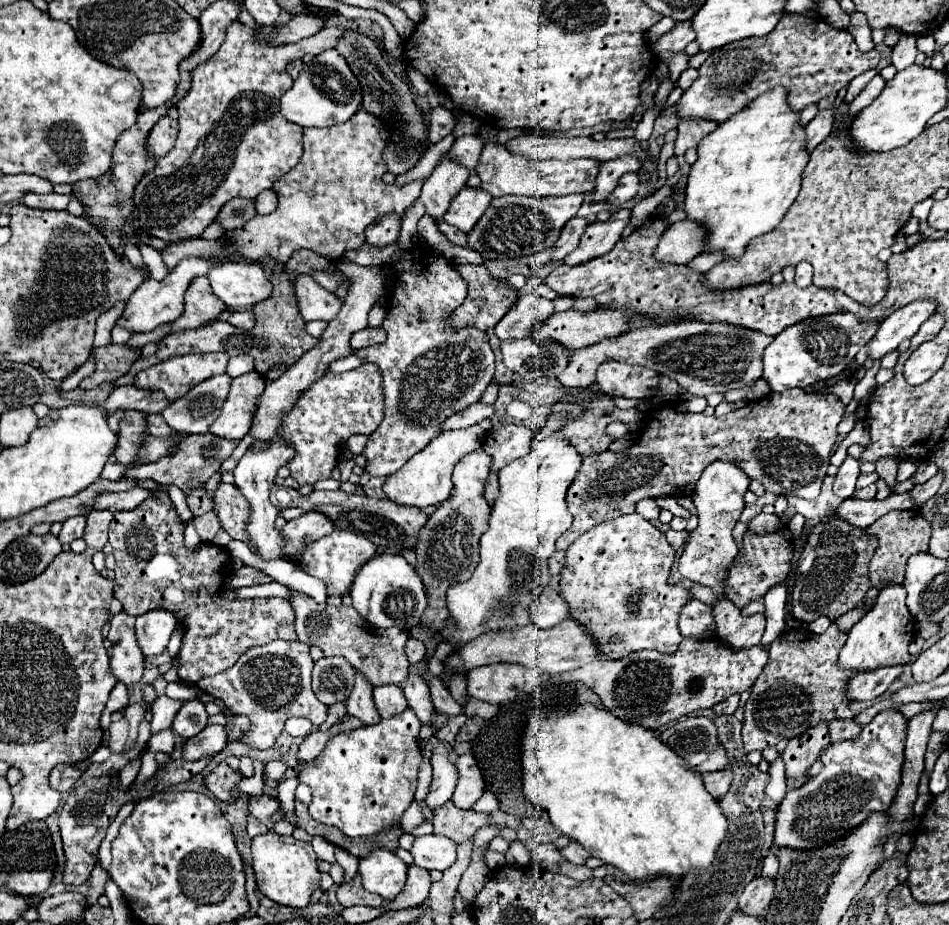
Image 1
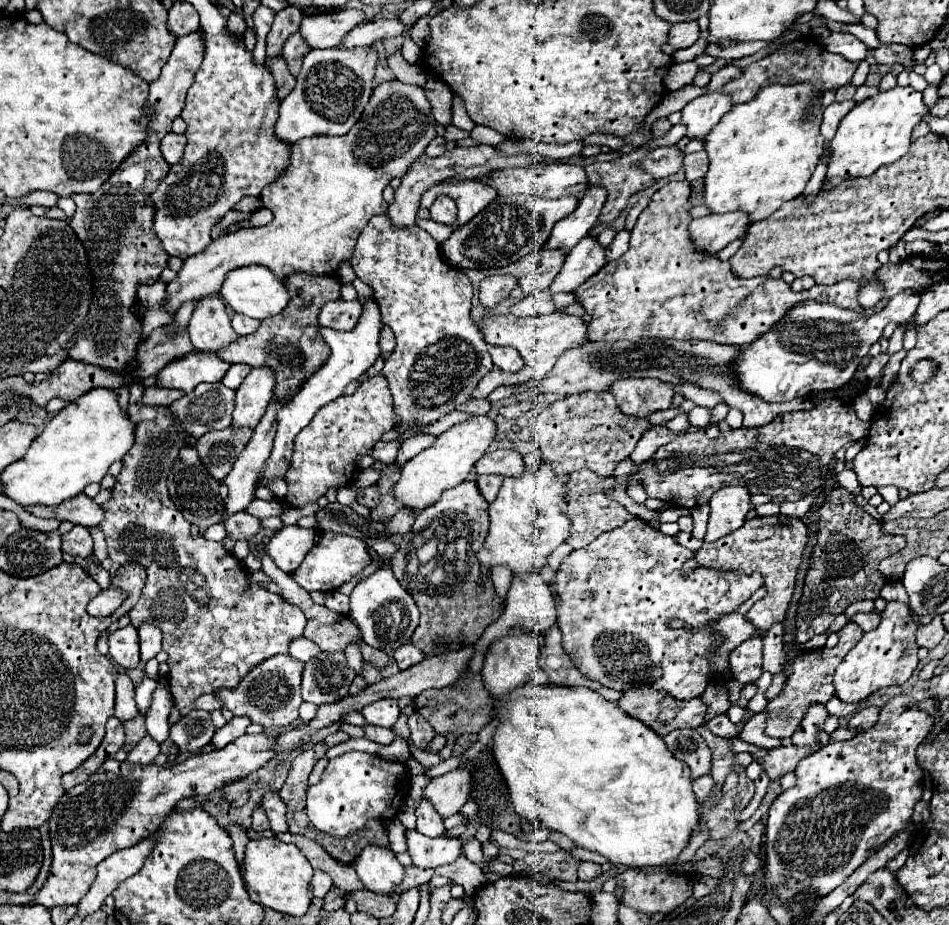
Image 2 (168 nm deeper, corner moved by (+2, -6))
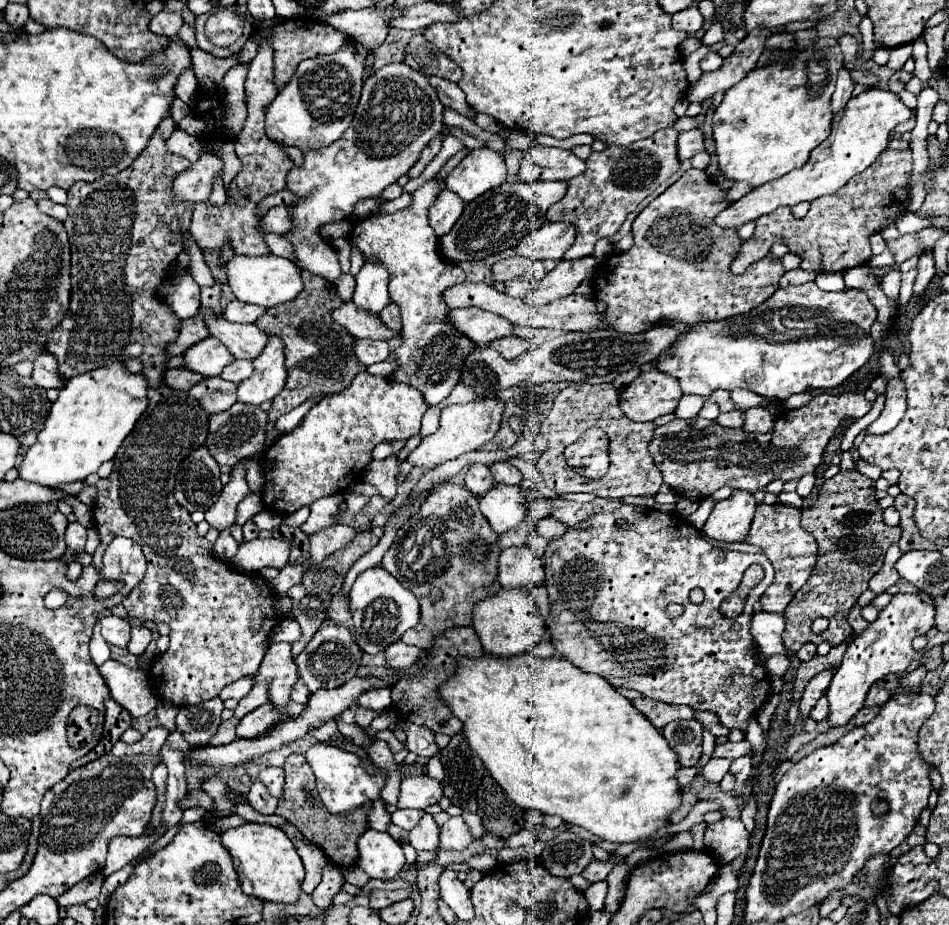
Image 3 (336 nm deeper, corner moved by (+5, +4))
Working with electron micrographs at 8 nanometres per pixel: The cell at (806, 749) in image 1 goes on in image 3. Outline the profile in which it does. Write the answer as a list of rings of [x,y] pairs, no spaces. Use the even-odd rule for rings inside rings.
[[[825,671],[825,673],[815,675],[815,677],[807,683],[805,693],[803,693],[801,701],[799,701],[799,715],[801,715],[803,719],[811,717],[811,709],[815,707],[815,703],[819,701],[819,697],[827,691],[831,677],[833,677],[833,673],[831,673],[831,671]]]

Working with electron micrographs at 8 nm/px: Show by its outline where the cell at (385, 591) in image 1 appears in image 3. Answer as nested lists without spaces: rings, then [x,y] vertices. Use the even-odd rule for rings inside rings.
[[[373,567],[363,571],[351,587],[351,615],[357,645],[373,655],[399,641],[401,635],[419,621],[419,601],[383,567]]]

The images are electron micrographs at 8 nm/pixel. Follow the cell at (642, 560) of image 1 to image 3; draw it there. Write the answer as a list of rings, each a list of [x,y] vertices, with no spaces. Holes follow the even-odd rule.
[[[641,509],[625,527],[619,527],[609,515],[599,515],[589,529],[569,529],[561,539],[547,545],[541,561],[551,601],[553,621],[547,619],[551,643],[561,657],[569,659],[581,671],[595,673],[615,687],[635,689],[663,703],[681,703],[697,711],[713,711],[729,729],[745,731],[747,719],[767,703],[771,695],[769,673],[751,657],[751,645],[755,643],[749,635],[749,615],[753,615],[755,601],[747,601],[743,613],[733,619],[723,617],[719,611],[723,599],[739,589],[743,571],[751,563],[759,563],[765,569],[759,597],[765,593],[773,581],[773,567],[765,555],[721,551],[701,539],[689,521],[655,509]],[[695,587],[705,591],[705,599],[699,605],[689,601],[689,593]],[[669,603],[681,603],[685,607],[679,619],[667,619],[665,607]]]

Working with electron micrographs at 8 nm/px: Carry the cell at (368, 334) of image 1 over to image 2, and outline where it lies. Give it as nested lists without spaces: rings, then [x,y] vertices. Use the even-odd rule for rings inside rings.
[[[386,325],[386,327],[380,331],[380,349],[382,349],[382,353],[392,353],[394,347],[396,347],[394,333],[392,333],[392,329]]]

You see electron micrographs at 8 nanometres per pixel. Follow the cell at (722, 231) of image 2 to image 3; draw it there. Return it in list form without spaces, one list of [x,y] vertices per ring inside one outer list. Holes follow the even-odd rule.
[[[879,87],[865,89],[857,97],[851,97],[851,101],[833,117],[831,135],[827,137],[827,141],[823,141],[823,145],[817,145],[811,151],[807,165],[793,169],[791,173],[761,187],[755,187],[745,197],[733,201],[727,209],[715,215],[715,223],[723,229],[739,229],[745,223],[751,223],[757,217],[775,211],[779,205],[793,207],[801,201],[813,201],[817,197],[837,193],[837,189],[841,189],[853,175],[865,171],[879,157],[879,153],[887,149],[891,129],[897,123],[907,121],[909,117],[911,109],[899,99],[897,93]]]

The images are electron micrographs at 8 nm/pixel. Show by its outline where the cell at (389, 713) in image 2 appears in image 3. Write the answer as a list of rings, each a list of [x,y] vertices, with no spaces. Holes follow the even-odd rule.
[[[389,689],[365,691],[359,697],[359,705],[363,709],[371,709],[371,711],[385,711],[391,707],[391,693],[389,693]]]

